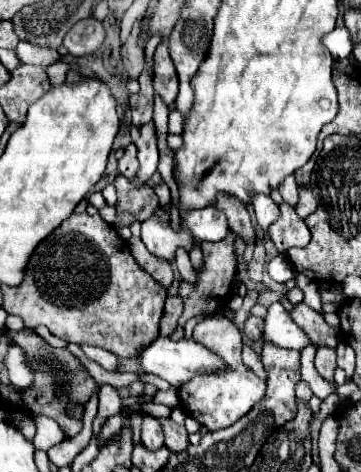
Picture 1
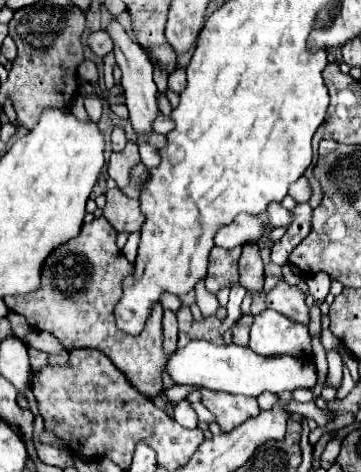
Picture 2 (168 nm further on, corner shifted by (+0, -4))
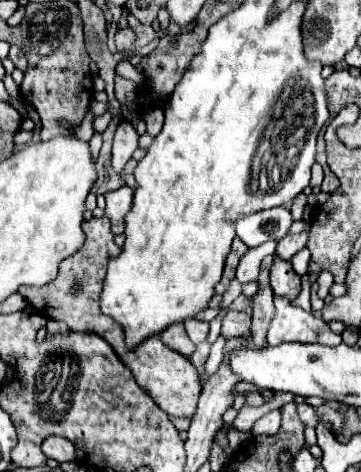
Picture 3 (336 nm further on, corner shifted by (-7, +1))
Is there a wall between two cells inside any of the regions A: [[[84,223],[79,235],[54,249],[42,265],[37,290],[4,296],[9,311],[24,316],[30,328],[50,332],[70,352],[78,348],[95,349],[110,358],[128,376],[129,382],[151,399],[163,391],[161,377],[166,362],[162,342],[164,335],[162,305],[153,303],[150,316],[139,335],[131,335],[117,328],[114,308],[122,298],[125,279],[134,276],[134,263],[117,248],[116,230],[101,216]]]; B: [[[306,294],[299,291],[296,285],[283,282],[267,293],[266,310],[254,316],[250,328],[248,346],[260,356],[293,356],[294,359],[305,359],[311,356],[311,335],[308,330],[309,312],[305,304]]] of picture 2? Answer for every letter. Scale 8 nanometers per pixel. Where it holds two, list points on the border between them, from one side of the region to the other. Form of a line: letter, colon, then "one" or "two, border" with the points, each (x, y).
A: one
B: two, border (267, 308), (275, 309), (306, 327)

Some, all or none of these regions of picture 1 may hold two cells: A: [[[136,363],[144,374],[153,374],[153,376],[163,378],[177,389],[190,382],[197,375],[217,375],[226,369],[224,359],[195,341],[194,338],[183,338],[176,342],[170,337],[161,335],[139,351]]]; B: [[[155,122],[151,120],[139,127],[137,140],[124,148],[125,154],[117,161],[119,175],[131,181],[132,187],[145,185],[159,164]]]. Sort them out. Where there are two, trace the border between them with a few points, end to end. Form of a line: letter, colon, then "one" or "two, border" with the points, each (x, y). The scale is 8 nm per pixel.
A: one
B: two, border (134, 142), (138, 166), (136, 176), (132, 182)

